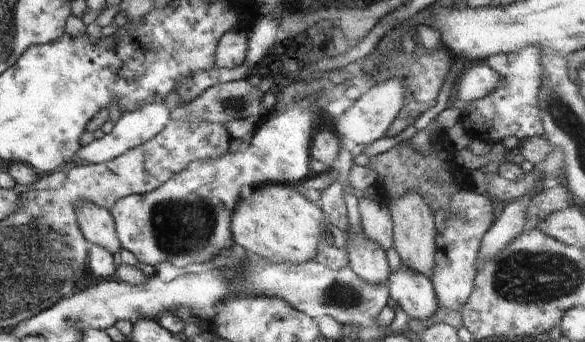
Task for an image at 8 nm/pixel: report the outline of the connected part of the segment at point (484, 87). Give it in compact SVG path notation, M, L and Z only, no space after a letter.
M483 61L465 69L459 77L453 86L453 98L465 100L465 102L484 97L500 81L500 76Z

